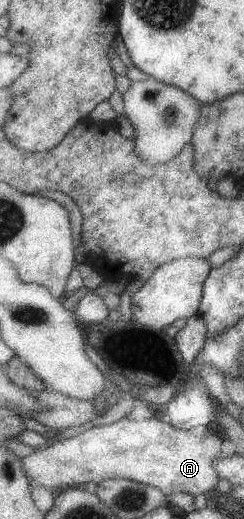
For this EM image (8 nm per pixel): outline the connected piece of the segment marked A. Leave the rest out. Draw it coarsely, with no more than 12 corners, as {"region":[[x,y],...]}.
{"region":[[159,411],[23,457],[31,484],[131,479],[204,495],[221,436]]}

